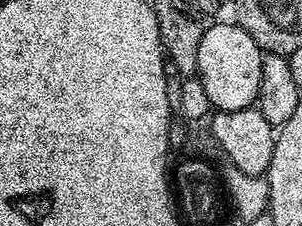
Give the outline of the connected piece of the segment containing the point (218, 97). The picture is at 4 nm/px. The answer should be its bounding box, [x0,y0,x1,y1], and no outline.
[197,24,264,110]

